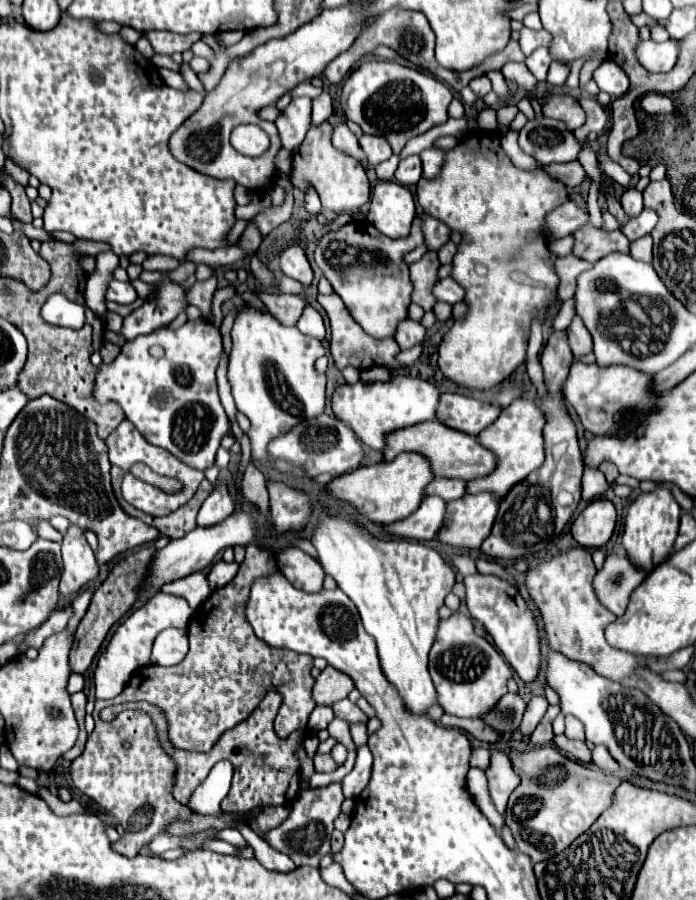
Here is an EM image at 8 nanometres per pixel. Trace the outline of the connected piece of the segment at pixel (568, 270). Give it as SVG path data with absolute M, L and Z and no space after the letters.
M563 256L555 260L555 272L559 276L559 286L557 286L557 298L559 300L569 300L575 294L575 280L581 272L589 270L593 264L585 262L575 256Z

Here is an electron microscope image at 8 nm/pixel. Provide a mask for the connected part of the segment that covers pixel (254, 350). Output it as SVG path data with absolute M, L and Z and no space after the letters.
M245 306L237 312L235 316L235 322L233 322L233 328L231 328L231 354L229 354L229 382L231 382L231 388L233 388L233 398L235 398L235 404L237 404L237 410L243 412L249 420L251 420L251 430L249 430L249 440L251 440L251 452L253 452L253 460L257 460L259 464L263 466L269 466L269 458L267 458L267 444L279 436L279 434L285 434L285 430L293 428L295 424L299 424L303 418L313 418L313 416L319 416L323 414L325 410L325 374L317 372L315 370L315 360L319 356L325 354L325 348L321 344L321 340L317 338L311 338L311 336L305 336L303 332L299 332L297 328L287 328L283 324L279 324L269 312L261 312L253 306Z

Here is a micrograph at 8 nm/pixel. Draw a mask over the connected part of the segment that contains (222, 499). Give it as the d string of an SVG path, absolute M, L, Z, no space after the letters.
M225 482L215 486L211 496L203 502L199 514L197 514L197 526L215 526L215 522L223 522L223 518L231 516L235 510L233 498L227 492Z

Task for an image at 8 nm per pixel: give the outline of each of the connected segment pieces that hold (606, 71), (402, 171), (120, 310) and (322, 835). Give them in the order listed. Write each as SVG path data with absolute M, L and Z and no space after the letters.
M605 60L595 72L593 78L599 86L599 90L611 94L613 98L623 96L629 90L629 78L623 68L619 68L613 60Z
M407 156L399 162L395 180L403 186L415 186L421 180L421 160L419 156Z
M137 298L137 302L127 304L127 306L117 304L117 302L107 302L107 308L109 308L109 310L113 310L113 312L117 312L117 314L121 314L121 316L127 316L127 314L131 314L135 308L139 308L141 304L143 304L143 300L141 300L141 298Z
M329 784L329 786L317 788L317 790L301 788L291 804L291 814L287 816L287 820L283 820L277 828L271 828L263 836L265 842L271 848L287 854L295 862L295 866L319 868L319 860L331 852L329 840L331 840L331 832L333 832L333 820L339 816L343 800L345 798L341 792L341 784Z

